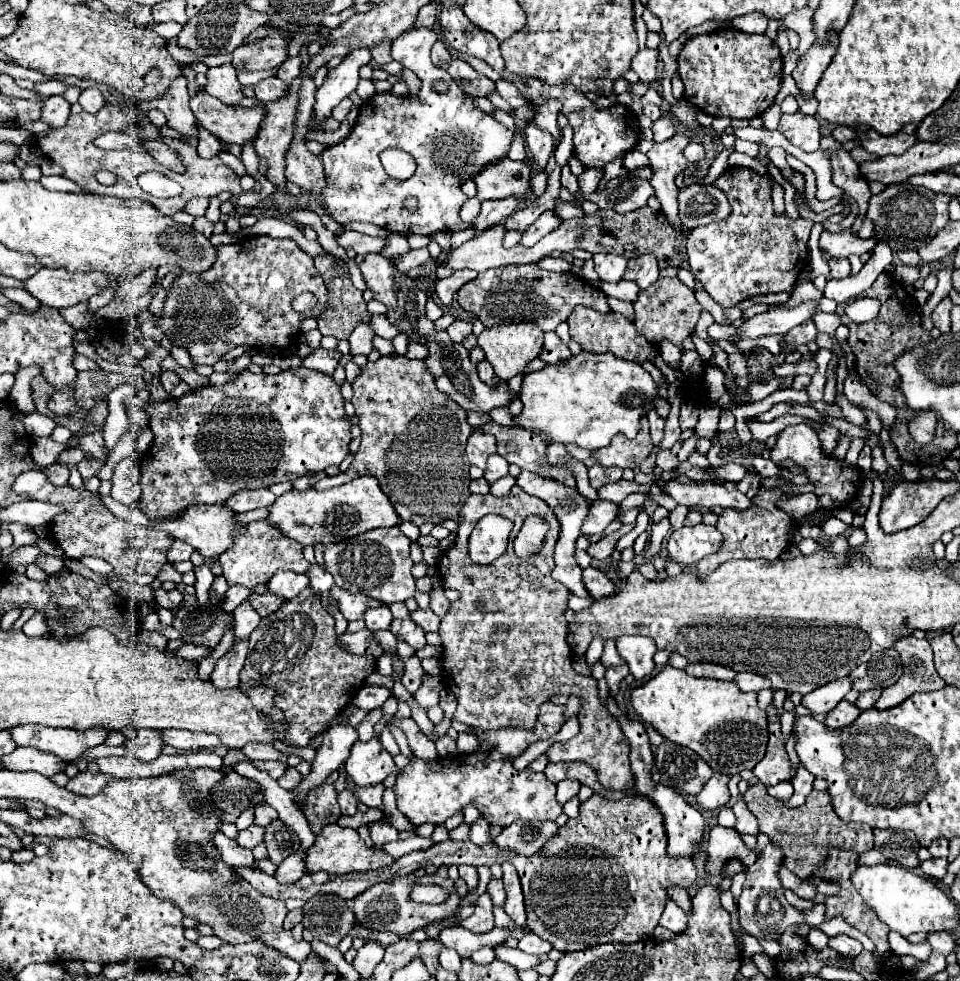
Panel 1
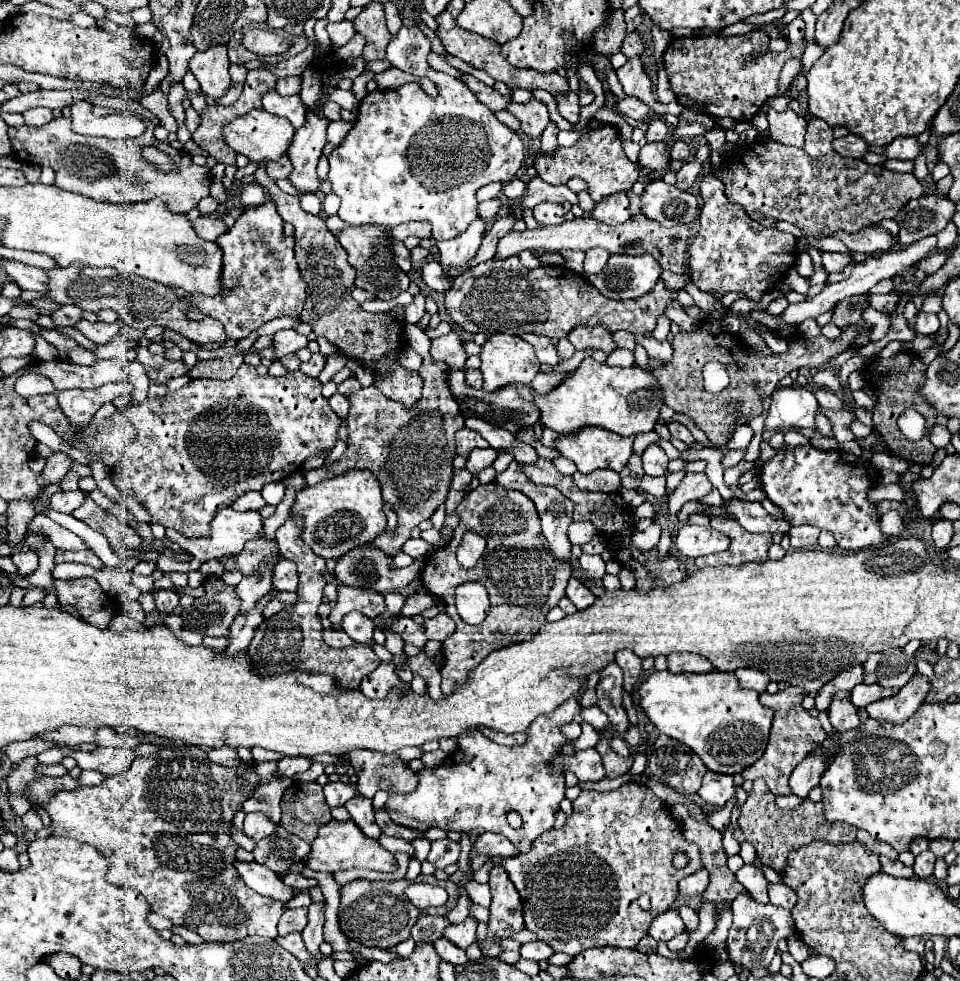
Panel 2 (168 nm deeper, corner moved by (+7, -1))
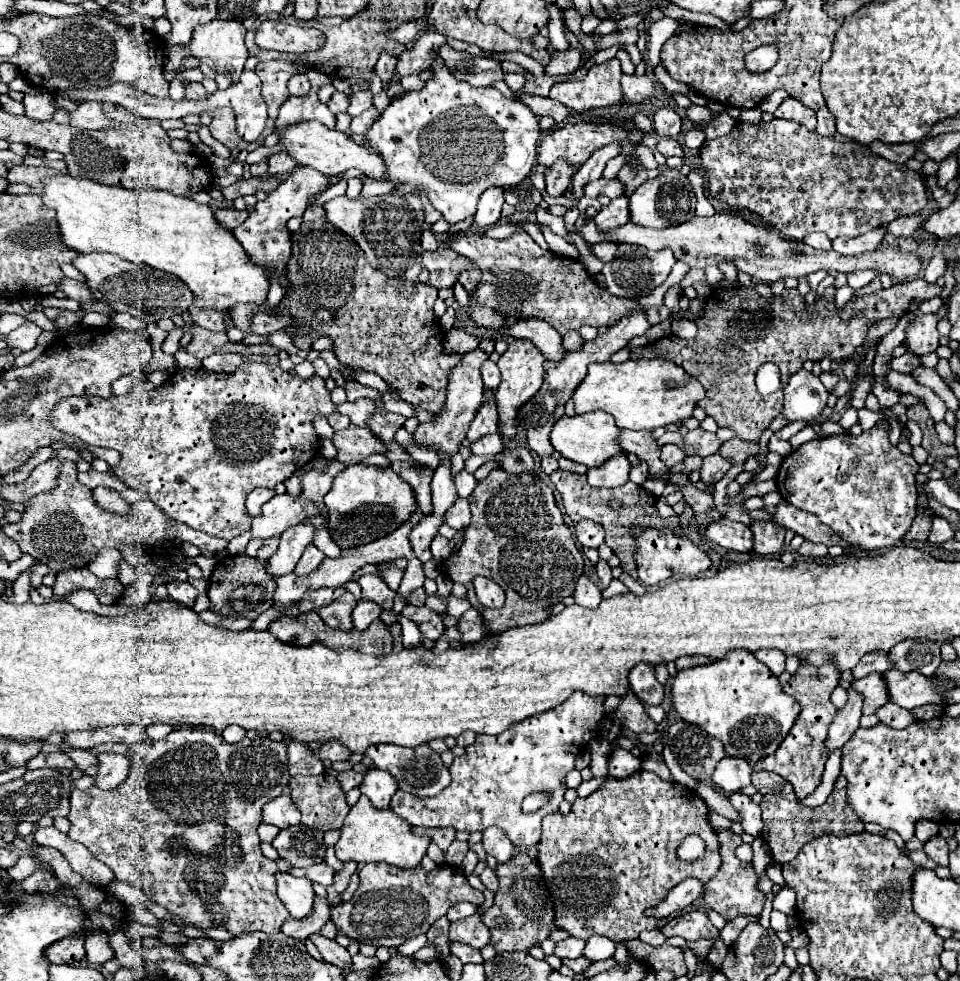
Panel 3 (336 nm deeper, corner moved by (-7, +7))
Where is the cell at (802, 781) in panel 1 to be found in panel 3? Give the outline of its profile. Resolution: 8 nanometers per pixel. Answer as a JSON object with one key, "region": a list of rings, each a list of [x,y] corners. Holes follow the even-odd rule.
{"region":[[[850,688],[846,706],[842,710],[838,710],[834,722],[830,724],[830,732],[828,732],[828,740],[826,740],[828,752],[842,748],[854,736],[854,732],[860,728],[860,716],[862,716],[860,708],[862,708],[862,696],[858,692],[852,692],[852,688]]]}

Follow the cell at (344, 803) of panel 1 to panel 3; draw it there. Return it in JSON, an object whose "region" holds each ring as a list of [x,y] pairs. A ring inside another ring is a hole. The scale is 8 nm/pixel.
{"region":[[[354,770],[340,772],[340,774],[338,774],[338,782],[340,782],[340,786],[342,786],[344,792],[350,792],[352,788],[358,788],[360,782],[362,782],[362,778],[364,778],[364,774],[358,774],[358,772],[354,772]]]}

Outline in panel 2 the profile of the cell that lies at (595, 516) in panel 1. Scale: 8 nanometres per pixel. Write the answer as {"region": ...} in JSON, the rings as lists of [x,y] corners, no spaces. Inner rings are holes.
{"region":[[[572,522],[568,528],[568,538],[572,544],[584,546],[596,536],[596,528],[590,522]]]}

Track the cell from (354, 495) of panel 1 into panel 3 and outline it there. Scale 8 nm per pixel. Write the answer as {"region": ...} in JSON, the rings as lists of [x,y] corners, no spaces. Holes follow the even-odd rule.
{"region":[[[352,464],[344,468],[332,482],[332,488],[324,496],[328,506],[328,532],[330,538],[342,548],[356,548],[394,532],[404,520],[408,520],[412,508],[416,508],[414,492],[392,468]]]}

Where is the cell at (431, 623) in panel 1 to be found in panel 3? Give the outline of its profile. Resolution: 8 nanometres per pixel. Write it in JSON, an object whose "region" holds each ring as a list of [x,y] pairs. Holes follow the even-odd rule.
{"region":[[[470,608],[468,612],[462,614],[460,622],[458,622],[458,630],[460,630],[460,638],[470,644],[470,642],[478,642],[484,638],[484,626],[480,620],[480,614],[476,608]]]}

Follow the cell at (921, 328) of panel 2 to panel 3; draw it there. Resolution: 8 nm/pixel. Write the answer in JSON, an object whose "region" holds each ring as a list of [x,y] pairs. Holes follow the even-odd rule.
{"region":[[[922,314],[916,320],[912,320],[906,332],[906,342],[916,356],[934,352],[940,346],[938,344],[940,334],[936,330],[936,324],[938,324],[938,314]]]}

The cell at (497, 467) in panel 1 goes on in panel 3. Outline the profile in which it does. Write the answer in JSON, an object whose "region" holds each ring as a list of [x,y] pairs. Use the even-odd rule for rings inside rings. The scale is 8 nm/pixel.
{"region":[[[492,434],[492,436],[484,436],[484,438],[480,438],[478,442],[474,442],[472,446],[470,446],[470,450],[472,450],[472,454],[476,454],[476,456],[496,456],[496,454],[500,454],[502,450],[504,450],[504,440],[502,440],[502,436],[500,434]]]}

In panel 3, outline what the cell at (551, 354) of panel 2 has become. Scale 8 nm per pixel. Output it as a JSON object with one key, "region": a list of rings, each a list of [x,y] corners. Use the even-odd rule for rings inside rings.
{"region":[[[520,320],[510,328],[500,328],[500,334],[508,334],[512,338],[528,338],[536,344],[536,348],[544,354],[546,360],[564,360],[566,350],[562,346],[562,334],[552,328],[544,320]]]}

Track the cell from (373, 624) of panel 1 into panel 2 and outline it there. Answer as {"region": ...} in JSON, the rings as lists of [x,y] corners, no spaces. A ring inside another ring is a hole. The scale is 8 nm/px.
{"region":[[[350,612],[350,614],[346,614],[346,616],[342,618],[342,628],[344,628],[344,632],[346,632],[352,640],[356,640],[356,642],[360,642],[360,644],[368,644],[368,646],[374,644],[374,638],[372,638],[374,622],[372,622],[370,618],[362,616],[360,612]]]}

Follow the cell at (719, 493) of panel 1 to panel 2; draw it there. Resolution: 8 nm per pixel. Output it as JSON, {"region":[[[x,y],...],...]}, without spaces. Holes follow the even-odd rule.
{"region":[[[730,500],[724,504],[724,510],[730,512],[748,532],[770,532],[770,534],[788,534],[790,522],[768,514],[758,502]]]}

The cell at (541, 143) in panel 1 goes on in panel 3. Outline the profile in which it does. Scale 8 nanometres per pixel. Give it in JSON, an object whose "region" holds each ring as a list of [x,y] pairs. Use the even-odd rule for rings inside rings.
{"region":[[[612,58],[604,64],[592,66],[582,80],[554,84],[550,90],[550,98],[562,102],[574,112],[624,104],[620,78],[620,62],[618,58]]]}

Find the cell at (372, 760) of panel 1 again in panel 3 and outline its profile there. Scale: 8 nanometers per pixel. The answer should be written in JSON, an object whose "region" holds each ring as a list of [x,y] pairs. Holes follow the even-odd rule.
{"region":[[[376,744],[364,752],[364,756],[372,758],[374,766],[380,770],[386,770],[398,780],[400,790],[406,790],[414,796],[436,796],[438,792],[444,790],[444,786],[450,784],[450,774],[448,768],[442,764],[440,754],[436,754],[432,748],[426,744],[420,748],[396,748],[392,744]]]}

